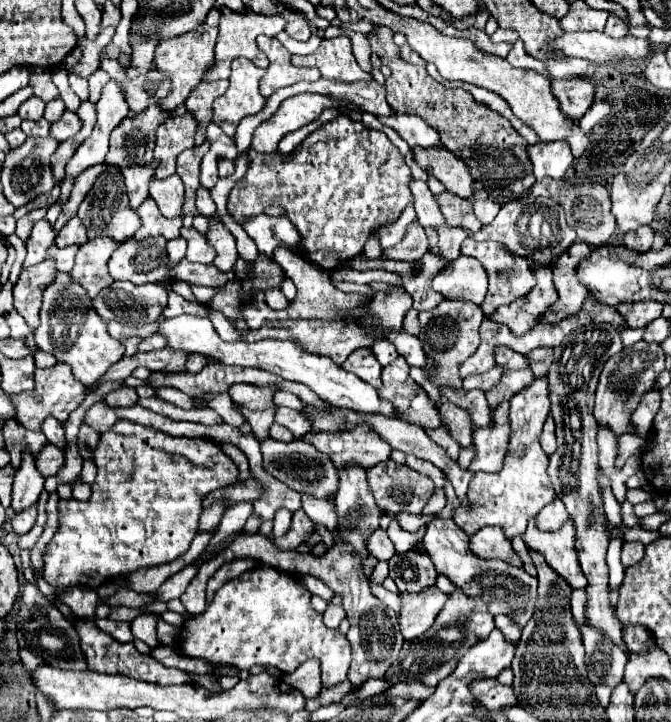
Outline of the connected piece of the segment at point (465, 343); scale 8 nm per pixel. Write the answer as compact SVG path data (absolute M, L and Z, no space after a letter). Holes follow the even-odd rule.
M444 300L434 310L420 312L422 332L420 332L418 338L422 342L424 352L440 364L440 370L436 374L436 384L429 384L433 375L426 376L425 372L418 367L411 366L409 374L430 394L430 398L436 402L436 406L442 404L442 394L440 394L438 386L448 386L448 388L454 388L454 390L462 388L462 380L458 376L458 364L476 352L476 348L480 344L478 328L480 328L482 320L484 320L484 312L480 310L480 306L476 306L474 302L466 302L466 300ZM424 314L426 314L426 318L422 318ZM422 320L428 320L428 322L422 322Z

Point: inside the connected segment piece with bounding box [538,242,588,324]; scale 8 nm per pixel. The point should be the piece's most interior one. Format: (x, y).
(571, 294)

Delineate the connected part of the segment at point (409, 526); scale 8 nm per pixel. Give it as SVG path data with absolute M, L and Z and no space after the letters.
M396 514L396 522L406 532L416 532L422 524L430 522L434 516L408 516L408 514Z

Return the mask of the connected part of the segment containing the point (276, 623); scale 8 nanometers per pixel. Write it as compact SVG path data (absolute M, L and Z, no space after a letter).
M260 564L226 582L214 594L206 612L188 618L180 630L178 648L184 654L192 658L202 658L210 664L232 664L246 670L256 664L270 664L284 674L294 672L308 658L318 658L322 664L322 686L334 686L344 682L350 668L350 646L346 634L324 626L322 616L310 608L310 592L298 580L294 580L292 574L284 574L282 570L266 564Z

